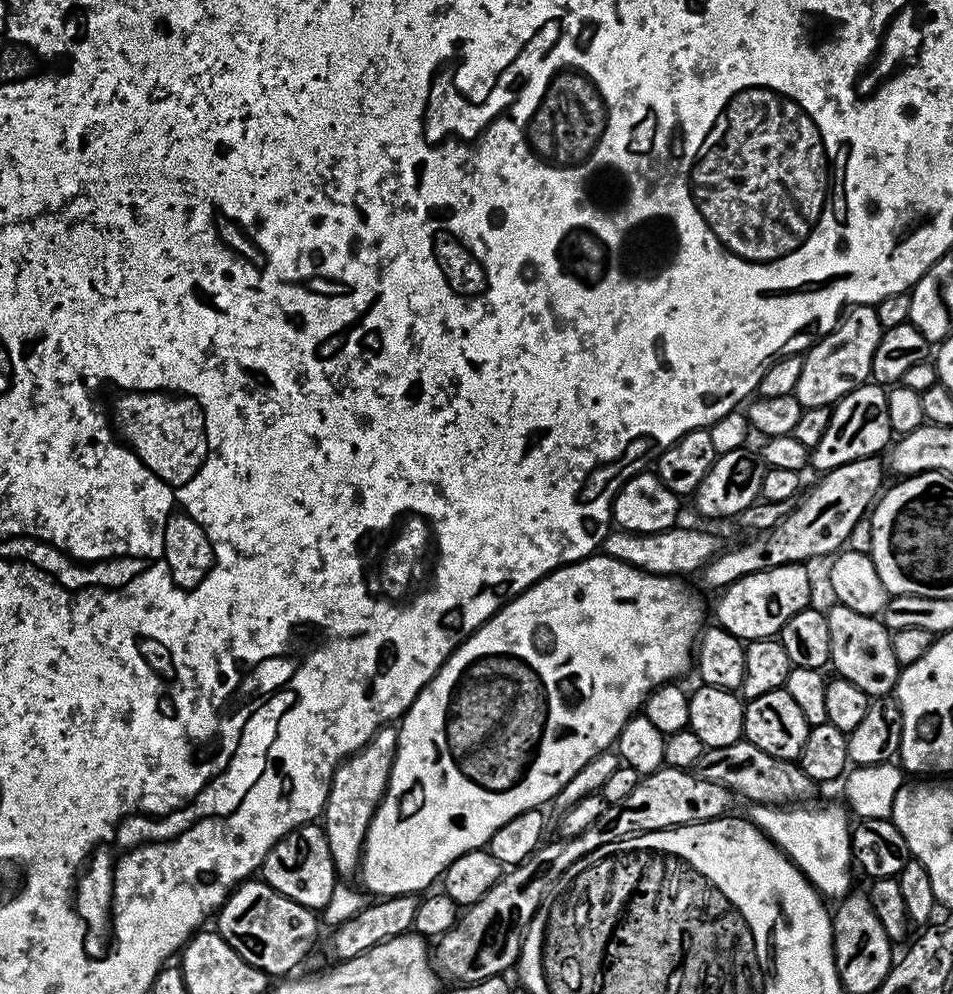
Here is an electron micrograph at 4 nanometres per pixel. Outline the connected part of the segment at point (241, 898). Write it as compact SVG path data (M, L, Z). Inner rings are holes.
M249 878L237 883L220 905L219 916L218 931L221 938L241 956L249 967L260 974L269 972L270 975L276 976L272 978L283 977L285 974L291 973L288 972L291 968L298 967L303 962L304 955L311 950L312 939L316 936L317 913L313 909L291 900L290 897L284 896L278 890L272 889L260 878Z

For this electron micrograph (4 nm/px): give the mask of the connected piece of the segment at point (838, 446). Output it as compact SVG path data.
M875 382L859 384L854 391L847 392L841 400L837 400L832 408L830 426L826 426L822 442L811 449L811 467L816 467L817 473L823 474L838 466L846 466L846 462L883 453L883 448L885 447L885 451L889 447L894 436L890 426L890 410L886 410L887 401L887 391Z

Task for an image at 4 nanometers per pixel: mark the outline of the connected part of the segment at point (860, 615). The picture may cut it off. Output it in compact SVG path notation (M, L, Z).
M836 602L833 603L832 609L827 609L826 615L828 618L828 625L830 626L830 654L832 655L830 664L834 669L836 667L835 675L841 680L849 680L854 682L854 686L858 686L858 690L865 692L869 698L884 698L889 695L896 687L896 679L900 676L900 669L902 665L899 662L898 657L895 656L895 646L893 644L893 633L890 629L884 625L883 619L877 618L875 615L869 614L863 610L857 610L851 603L848 602Z

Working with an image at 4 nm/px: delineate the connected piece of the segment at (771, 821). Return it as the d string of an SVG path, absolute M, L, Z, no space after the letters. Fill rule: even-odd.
M752 804L750 808L752 823L772 839L772 843L800 869L800 873L824 898L843 898L849 895L853 887L854 861L850 819L848 820L849 813L845 805L841 804L824 804L821 808Z

